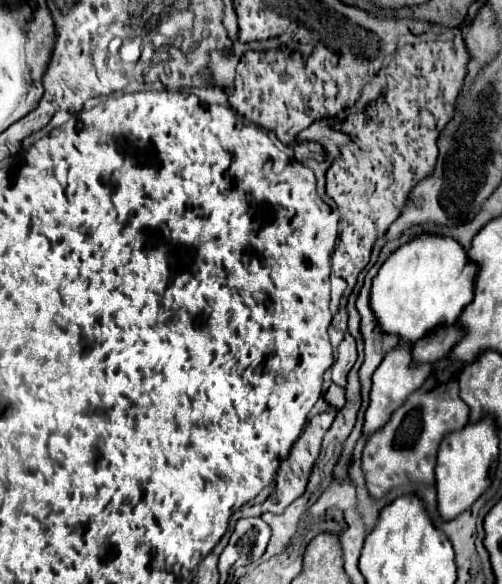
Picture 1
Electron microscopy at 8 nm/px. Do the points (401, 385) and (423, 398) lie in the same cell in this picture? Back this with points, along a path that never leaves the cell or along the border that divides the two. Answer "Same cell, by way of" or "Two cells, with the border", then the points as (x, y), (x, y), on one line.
Two cells, with the border (387, 423), (394, 414), (394, 411), (402, 407), (406, 399), (414, 391), (417, 391), (419, 386), (424, 385), (426, 379), (433, 373), (433, 366)

